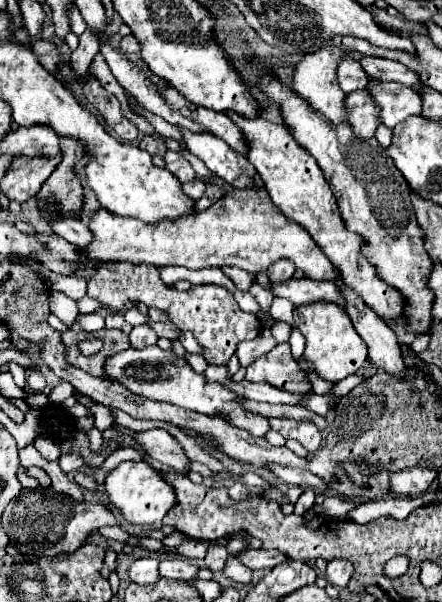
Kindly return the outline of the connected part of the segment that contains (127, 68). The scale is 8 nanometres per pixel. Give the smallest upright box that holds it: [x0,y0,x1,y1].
[101,44,205,132]

